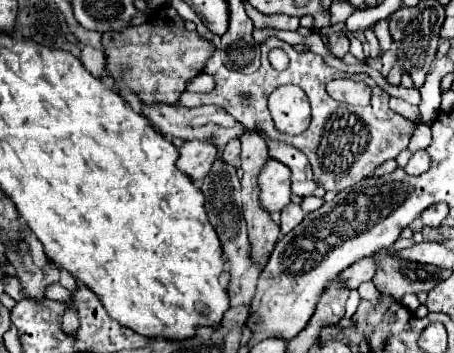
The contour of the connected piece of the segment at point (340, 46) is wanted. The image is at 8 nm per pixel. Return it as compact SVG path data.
M329 33L329 51L335 55L335 57L343 57L347 51L349 51L349 39L345 33Z

